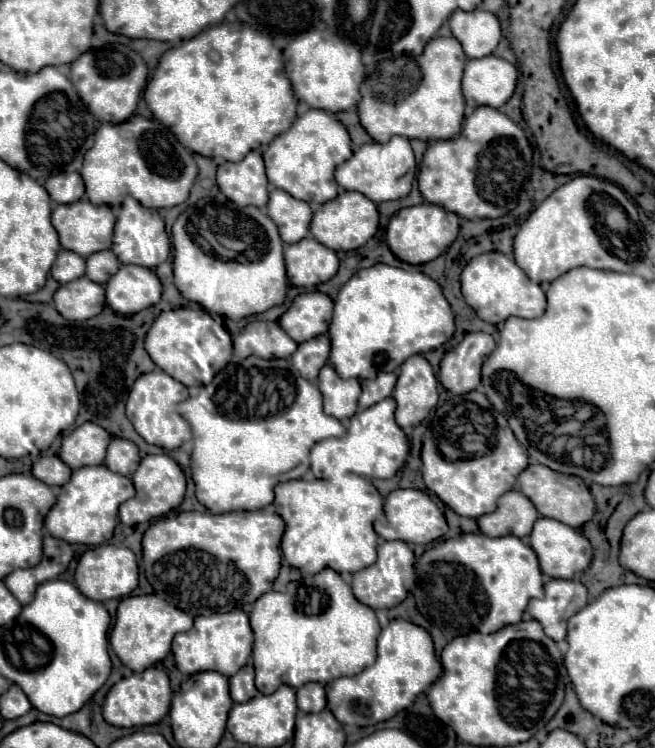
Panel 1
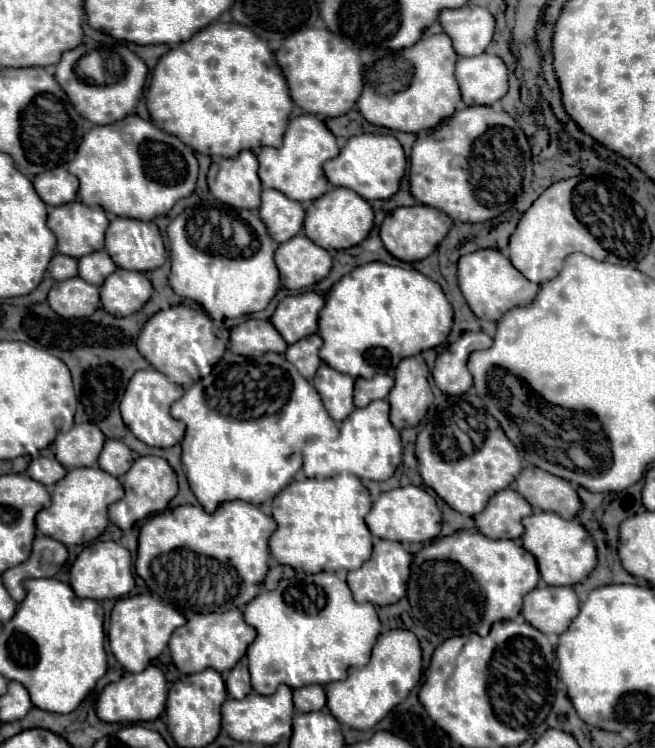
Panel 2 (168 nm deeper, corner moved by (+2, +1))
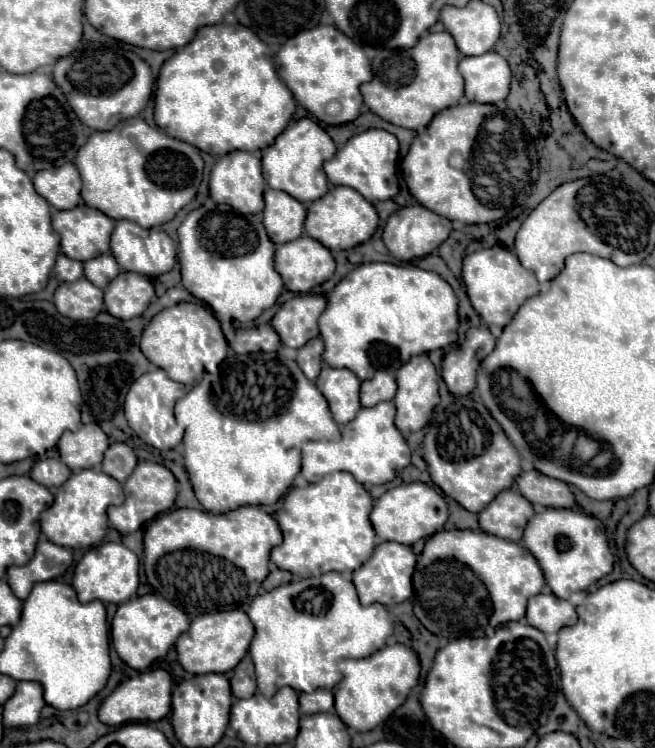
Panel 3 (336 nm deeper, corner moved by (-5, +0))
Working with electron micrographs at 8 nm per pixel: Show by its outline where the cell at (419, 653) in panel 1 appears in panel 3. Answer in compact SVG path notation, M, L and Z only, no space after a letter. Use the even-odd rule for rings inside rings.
M392 644L384 646L380 652L368 658L342 660L340 672L344 674L344 678L334 688L334 710L346 726L358 732L368 732L384 722L398 706L402 706L408 692L418 682L420 662L414 650L402 644Z

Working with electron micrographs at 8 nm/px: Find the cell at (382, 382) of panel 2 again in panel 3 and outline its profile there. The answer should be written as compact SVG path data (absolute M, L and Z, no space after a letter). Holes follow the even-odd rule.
M376 372L372 380L364 380L360 386L360 404L376 406L378 402L392 400L396 396L396 380L388 372Z

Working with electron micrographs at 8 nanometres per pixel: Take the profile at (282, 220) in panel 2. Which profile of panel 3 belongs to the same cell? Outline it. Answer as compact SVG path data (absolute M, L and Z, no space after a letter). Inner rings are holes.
M266 188L264 202L266 206L262 212L262 222L274 244L292 242L302 236L306 210L298 200L292 200L292 196L286 192Z

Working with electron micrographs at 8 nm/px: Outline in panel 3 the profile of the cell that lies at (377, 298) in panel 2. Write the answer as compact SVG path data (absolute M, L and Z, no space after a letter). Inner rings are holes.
M370 262L356 266L334 286L328 296L328 306L318 320L320 338L324 340L324 362L332 368L348 368L360 380L368 380L378 370L396 374L410 356L428 352L428 344L424 344L424 340L436 340L432 350L456 342L458 316L452 316L452 312L456 312L458 300L452 296L452 292L454 290L450 284L436 272L428 272L416 266L396 266L390 262ZM432 312L440 312L440 316L432 320Z

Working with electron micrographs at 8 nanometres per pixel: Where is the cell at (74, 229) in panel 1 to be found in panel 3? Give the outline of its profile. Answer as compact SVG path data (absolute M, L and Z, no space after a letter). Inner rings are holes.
M86 204L54 212L52 216L52 230L60 236L62 252L80 262L110 252L108 240L112 228L112 218L104 216L100 210L88 208Z

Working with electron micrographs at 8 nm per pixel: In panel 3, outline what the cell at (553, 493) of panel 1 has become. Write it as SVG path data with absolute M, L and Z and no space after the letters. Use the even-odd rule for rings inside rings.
M538 470L522 472L516 478L516 484L518 484L520 494L532 504L542 504L542 506L550 506L550 508L572 508L572 506L576 506L574 494L570 492L568 484L564 484L562 480L544 476Z

